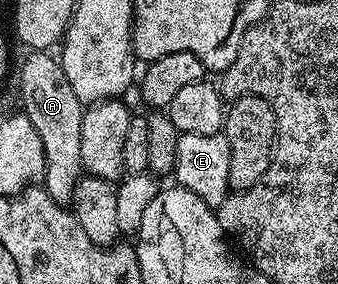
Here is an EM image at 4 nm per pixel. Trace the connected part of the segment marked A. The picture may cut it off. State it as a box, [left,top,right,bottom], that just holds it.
[20,50,85,205]

